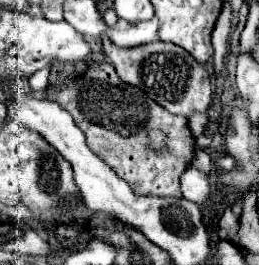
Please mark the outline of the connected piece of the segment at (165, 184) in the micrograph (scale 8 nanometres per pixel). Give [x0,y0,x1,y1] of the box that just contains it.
[47,63,195,197]

